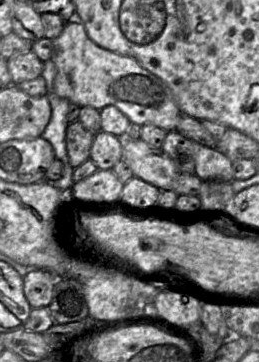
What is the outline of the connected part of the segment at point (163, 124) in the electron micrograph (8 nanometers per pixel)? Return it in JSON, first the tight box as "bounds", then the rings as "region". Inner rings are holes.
{"bounds":[51,21,182,132],"region":[[[80,21],[66,22],[62,33],[52,41],[54,51],[51,60],[57,69],[54,92],[59,97],[65,98],[80,107],[90,106],[97,110],[112,105],[126,115],[131,123],[138,125],[152,124],[167,132],[176,131],[182,113],[171,90],[160,78],[143,68],[137,60],[99,47],[88,37],[85,27]]]}

